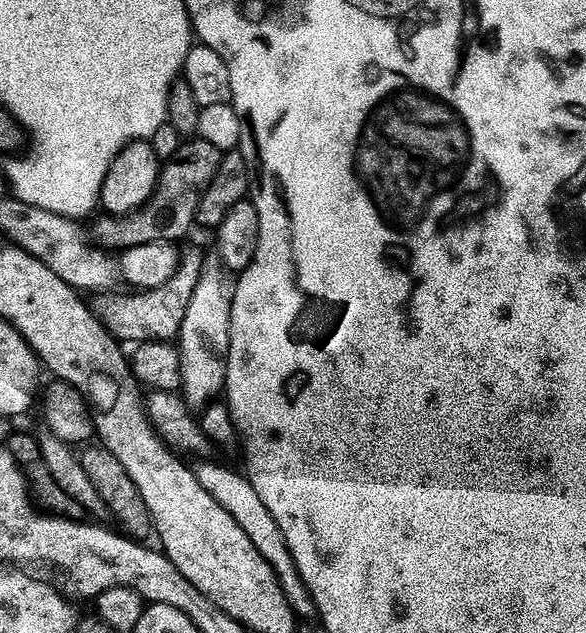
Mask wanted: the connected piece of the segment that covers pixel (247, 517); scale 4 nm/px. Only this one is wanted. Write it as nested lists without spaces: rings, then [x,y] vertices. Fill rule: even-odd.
[[[201,463],[198,466],[194,466],[192,470],[195,477],[199,479],[199,483],[203,485],[203,489],[215,501],[223,505],[223,509],[227,509],[227,513],[239,523],[240,529],[247,533],[248,540],[266,559],[281,583],[285,585],[293,583],[291,604],[296,614],[301,617],[303,615],[312,616],[315,611],[313,601],[310,599],[309,590],[305,588],[303,581],[297,578],[297,566],[287,549],[283,533],[279,529],[279,525],[275,525],[275,517],[271,517],[271,513],[267,513],[267,505],[263,505],[263,501],[259,501],[259,493],[255,493],[249,478],[242,472],[240,475],[239,472],[232,471],[229,467],[220,467],[217,463]]]

